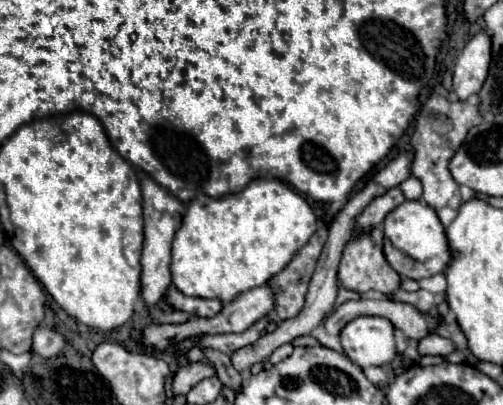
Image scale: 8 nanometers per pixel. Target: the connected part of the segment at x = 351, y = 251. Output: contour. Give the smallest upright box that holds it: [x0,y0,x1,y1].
[338,226,400,296]

